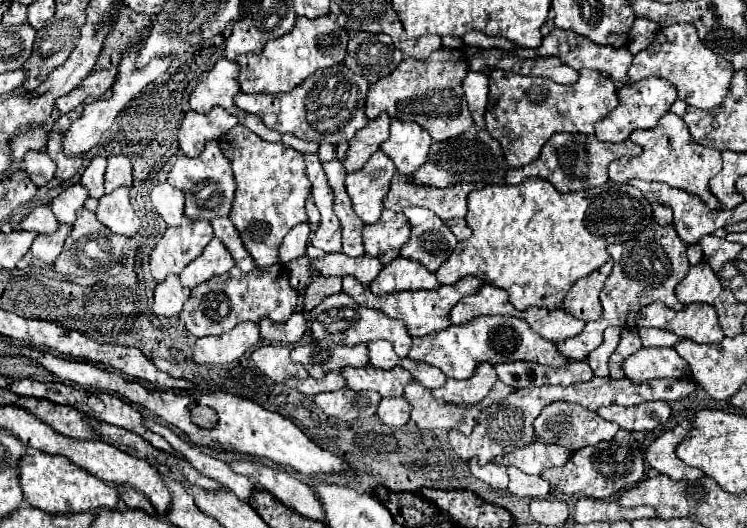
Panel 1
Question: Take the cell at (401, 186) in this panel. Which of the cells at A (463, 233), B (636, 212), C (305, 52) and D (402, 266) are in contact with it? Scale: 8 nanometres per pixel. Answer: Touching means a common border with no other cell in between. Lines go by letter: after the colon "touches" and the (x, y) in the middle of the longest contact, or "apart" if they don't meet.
A: touches (454, 218)
B: touches (467, 199)
C: apart
D: apart

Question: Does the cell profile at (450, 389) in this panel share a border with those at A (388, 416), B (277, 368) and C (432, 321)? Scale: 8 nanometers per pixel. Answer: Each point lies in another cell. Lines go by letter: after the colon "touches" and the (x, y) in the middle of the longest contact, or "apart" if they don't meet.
A: apart
B: apart
C: apart

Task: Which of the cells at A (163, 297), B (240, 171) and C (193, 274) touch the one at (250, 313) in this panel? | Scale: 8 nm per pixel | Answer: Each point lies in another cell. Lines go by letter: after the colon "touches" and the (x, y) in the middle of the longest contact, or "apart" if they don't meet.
A: touches (186, 300)
B: touches (267, 266)
C: touches (213, 276)

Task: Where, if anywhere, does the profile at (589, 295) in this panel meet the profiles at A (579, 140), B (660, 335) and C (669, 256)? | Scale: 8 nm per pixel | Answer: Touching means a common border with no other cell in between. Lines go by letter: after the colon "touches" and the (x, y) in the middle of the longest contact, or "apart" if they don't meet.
A: apart
B: apart
C: touches (599, 293)

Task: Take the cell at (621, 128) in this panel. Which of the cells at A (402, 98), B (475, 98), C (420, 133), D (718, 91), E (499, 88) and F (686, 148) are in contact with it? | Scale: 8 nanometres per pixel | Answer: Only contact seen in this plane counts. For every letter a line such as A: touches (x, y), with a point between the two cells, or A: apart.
A: apart
B: apart
C: apart
D: touches (660, 78)
E: touches (610, 112)
F: touches (651, 127)

